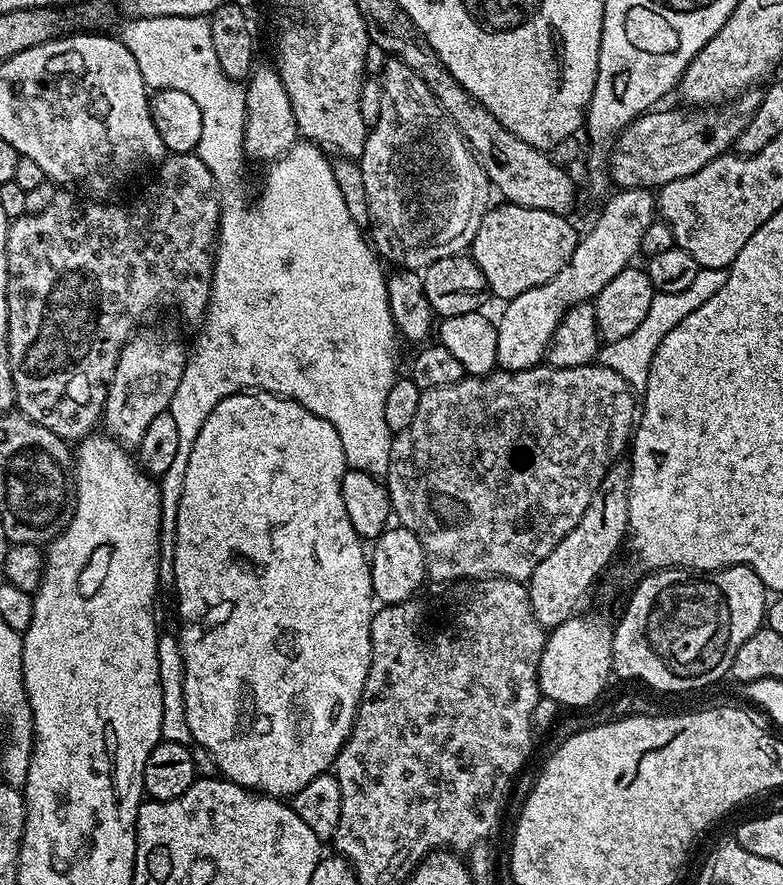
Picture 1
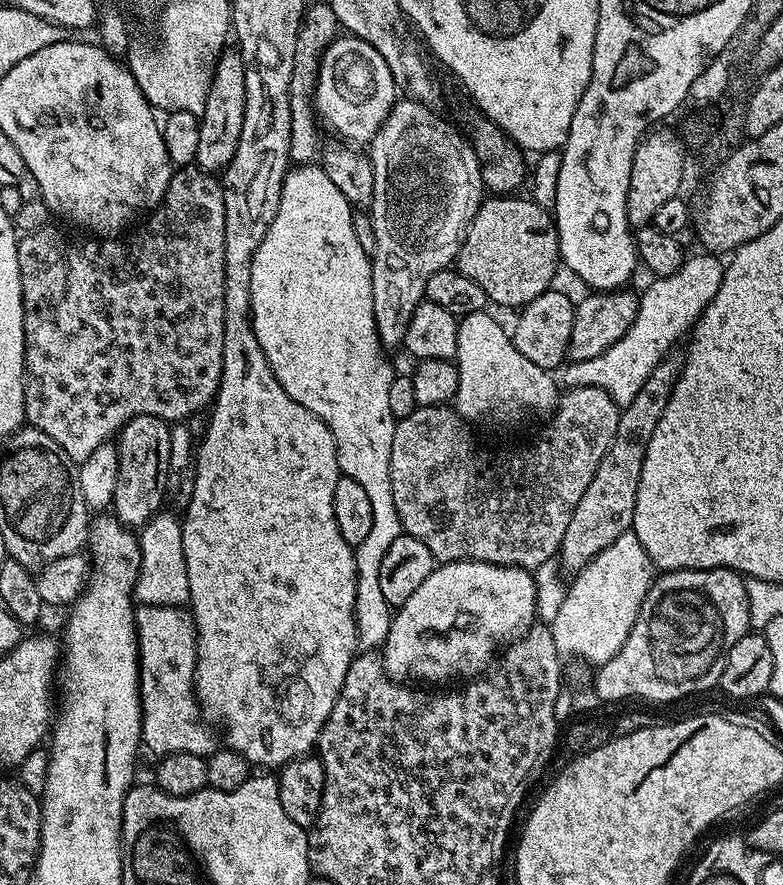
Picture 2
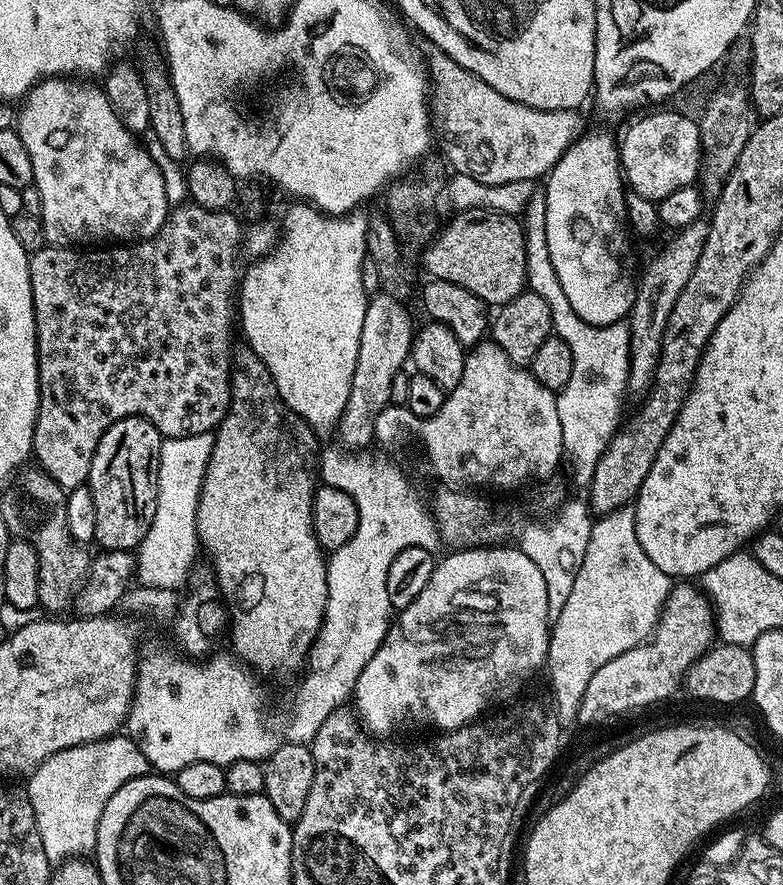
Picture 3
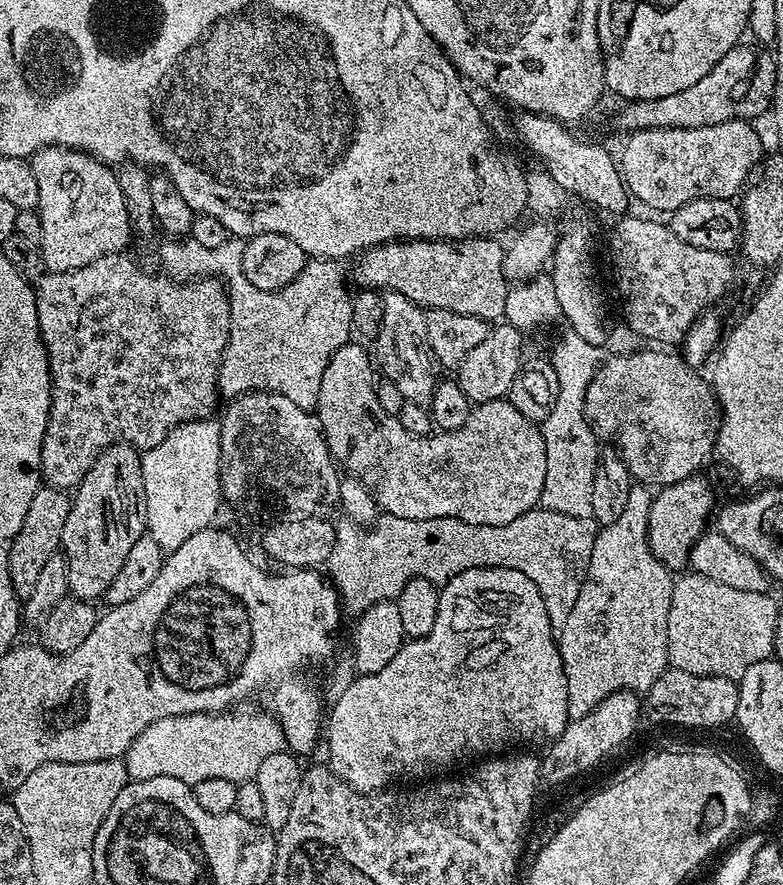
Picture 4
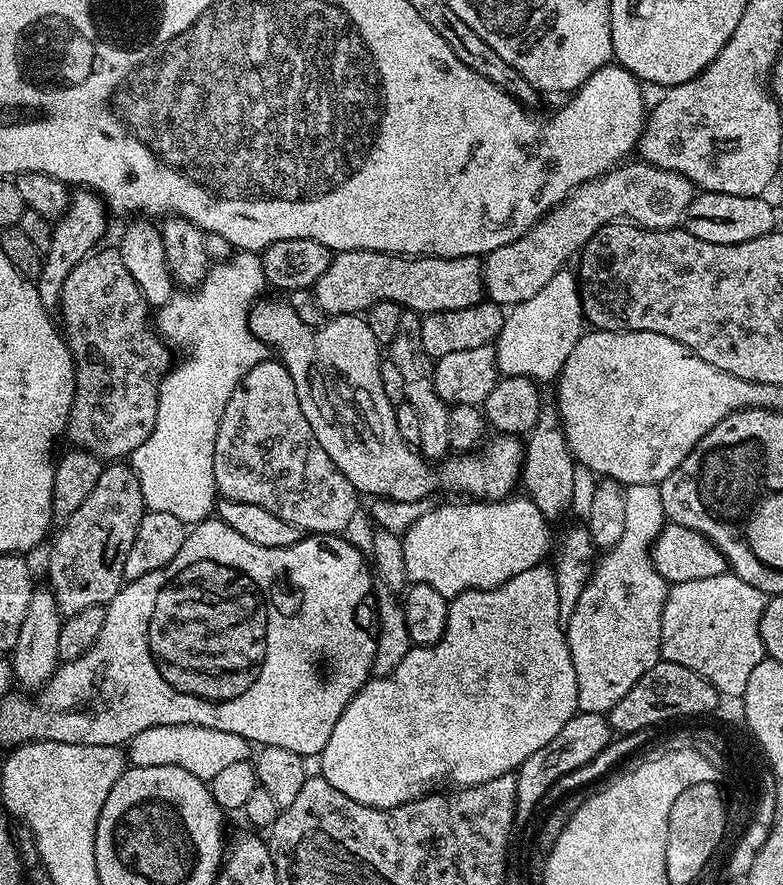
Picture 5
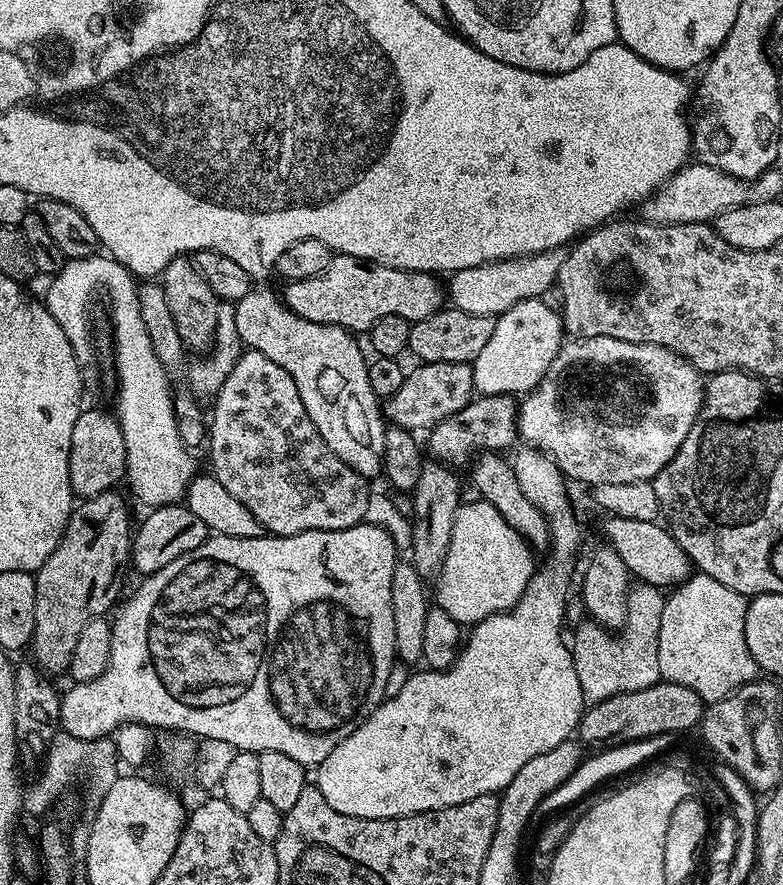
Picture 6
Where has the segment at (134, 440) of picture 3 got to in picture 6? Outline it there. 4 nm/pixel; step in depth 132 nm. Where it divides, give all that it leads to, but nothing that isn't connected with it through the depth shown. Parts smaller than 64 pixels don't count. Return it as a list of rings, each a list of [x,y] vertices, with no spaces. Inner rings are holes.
[[[109,490],[97,496],[89,496],[83,502],[77,503],[72,516],[68,519],[68,525],[64,527],[64,533],[58,542],[58,546],[54,550],[54,554],[50,554],[50,558],[46,558],[46,562],[42,562],[42,566],[34,573],[36,578],[36,593],[34,594],[34,634],[32,635],[30,653],[32,652],[33,657],[31,656],[31,659],[34,661],[36,667],[40,669],[41,673],[47,674],[49,677],[56,676],[59,672],[61,672],[61,674],[67,673],[68,663],[74,654],[74,646],[78,642],[78,634],[82,634],[82,629],[85,628],[86,622],[90,622],[99,616],[104,616],[108,614],[108,611],[111,613],[113,611],[112,603],[114,603],[116,599],[118,599],[117,601],[121,599],[120,579],[124,576],[124,564],[126,568],[129,560],[130,524],[128,528],[128,508],[124,505],[123,498],[116,493],[116,490]]]

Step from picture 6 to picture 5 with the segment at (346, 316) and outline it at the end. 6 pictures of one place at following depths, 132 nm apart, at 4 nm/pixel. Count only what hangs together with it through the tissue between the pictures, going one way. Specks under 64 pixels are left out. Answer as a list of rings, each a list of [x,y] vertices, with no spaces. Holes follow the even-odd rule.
[[[350,250],[335,253],[326,274],[314,285],[316,304],[329,317],[364,314],[378,302],[394,302],[401,309],[427,314],[441,308],[462,310],[485,299],[481,257],[393,256],[390,252]]]

